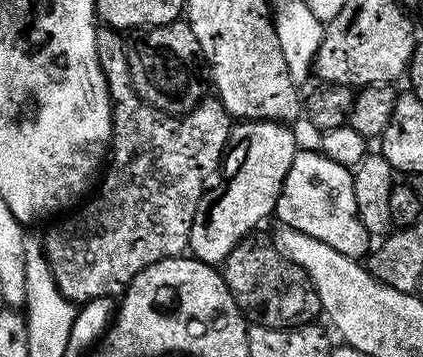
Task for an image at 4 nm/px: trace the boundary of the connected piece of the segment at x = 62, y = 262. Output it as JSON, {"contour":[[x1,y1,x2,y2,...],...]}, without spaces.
{"contour":[[107,27,96,31,98,63,108,84,108,98,112,101,112,136,110,156,103,170,104,182,96,198,85,209,54,226,42,240,44,258,48,260,50,271,58,283,58,291,62,291,65,299,73,303,93,301,99,297,115,298,123,294,138,271,167,257,179,257,188,249,190,227,206,193,204,176,221,168,230,141,230,118,218,99,201,100,183,115,161,113,141,100,128,70,126,41,120,37,123,36,117,30]]}

